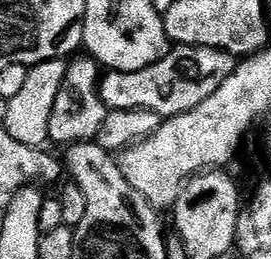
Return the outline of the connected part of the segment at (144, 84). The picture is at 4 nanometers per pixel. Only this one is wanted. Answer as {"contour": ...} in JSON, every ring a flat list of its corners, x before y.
{"contour":[[172,46,153,65,137,72,108,70,99,84,99,95,108,109,149,109,153,113,170,117,197,109,205,97,213,97,217,89,235,71,237,59,227,51,212,47]]}

